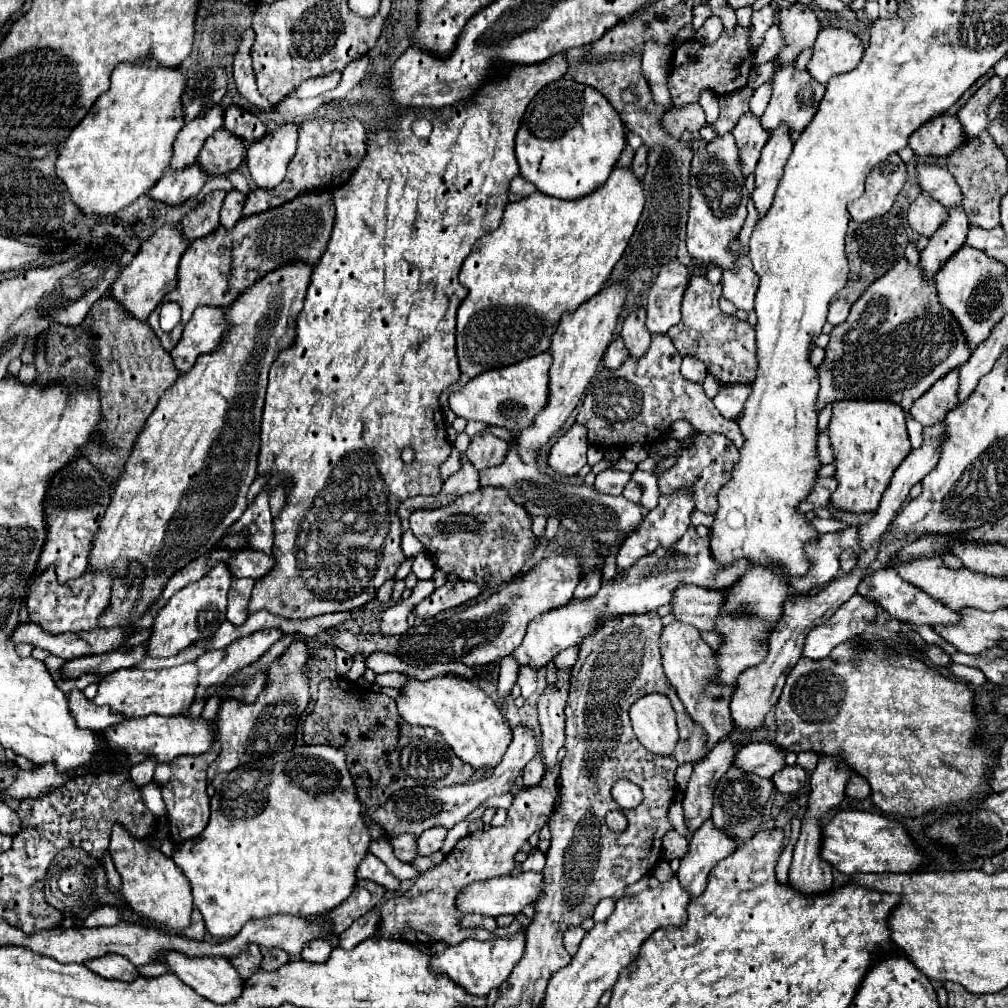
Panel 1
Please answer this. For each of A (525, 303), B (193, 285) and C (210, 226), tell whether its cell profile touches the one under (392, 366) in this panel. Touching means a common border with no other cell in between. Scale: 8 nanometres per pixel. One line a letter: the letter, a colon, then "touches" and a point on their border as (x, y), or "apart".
A: touches (466, 287)
B: touches (331, 229)
C: apart

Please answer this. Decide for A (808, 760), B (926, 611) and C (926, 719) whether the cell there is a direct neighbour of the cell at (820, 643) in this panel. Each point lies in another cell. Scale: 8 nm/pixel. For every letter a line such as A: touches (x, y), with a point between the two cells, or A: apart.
A: apart
B: touches (867, 598)
C: touches (828, 654)

